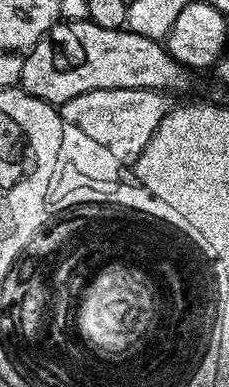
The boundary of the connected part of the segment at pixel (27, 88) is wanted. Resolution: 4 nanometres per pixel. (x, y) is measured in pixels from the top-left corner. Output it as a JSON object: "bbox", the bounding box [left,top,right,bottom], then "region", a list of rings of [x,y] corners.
{"bbox":[19,19,195,106],"region":[[[89,19],[55,24],[47,36],[29,49],[23,60],[24,68],[21,70],[19,87],[29,96],[40,98],[55,106],[66,104],[72,98],[96,89],[154,88],[167,94],[186,92],[193,86],[195,76],[191,69],[176,62],[176,58],[172,58],[172,54],[166,51],[159,41],[144,38],[127,29],[107,30],[96,26]]]}

